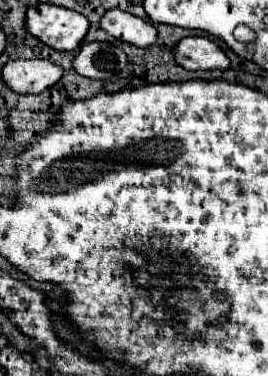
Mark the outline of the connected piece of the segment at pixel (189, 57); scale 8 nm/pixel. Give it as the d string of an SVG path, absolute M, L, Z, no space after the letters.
M205 36L181 38L173 50L173 58L185 70L225 70L229 68L229 58L225 52Z

